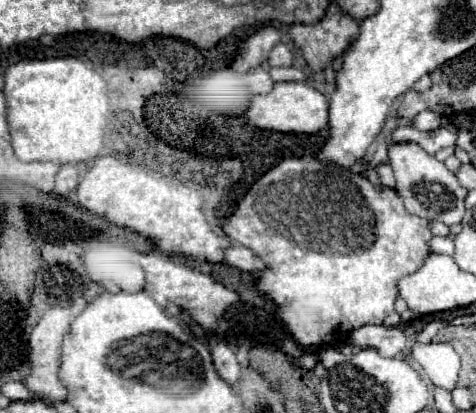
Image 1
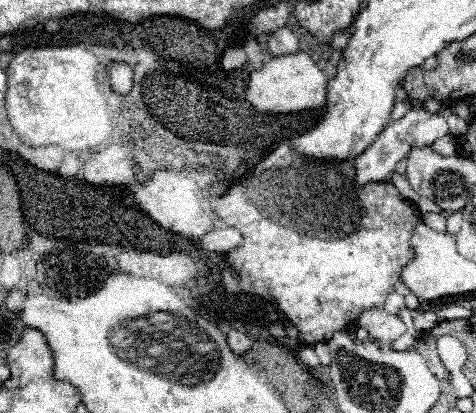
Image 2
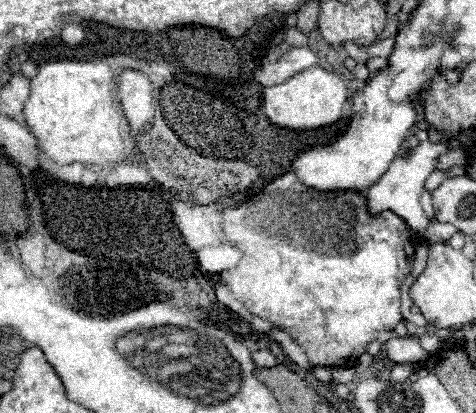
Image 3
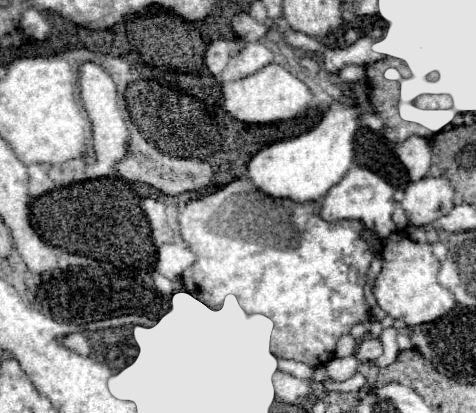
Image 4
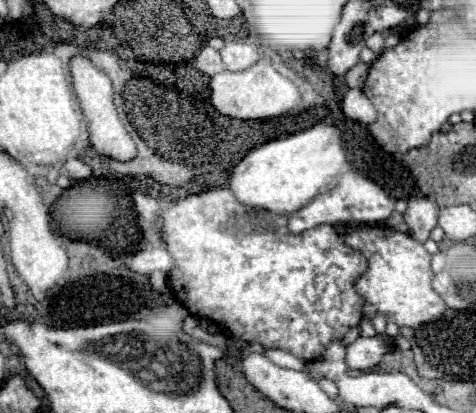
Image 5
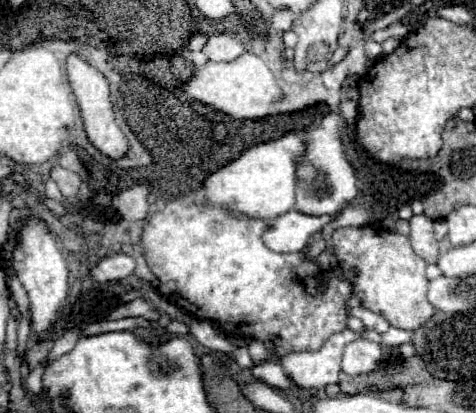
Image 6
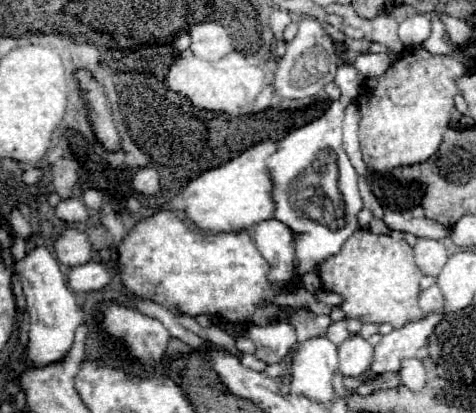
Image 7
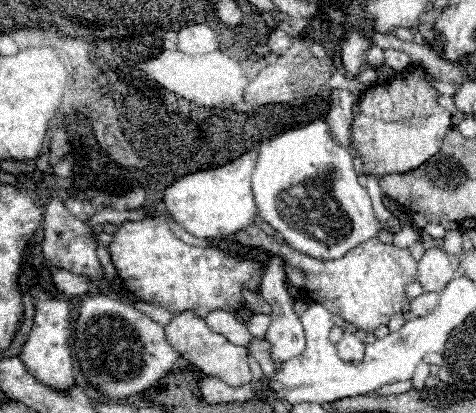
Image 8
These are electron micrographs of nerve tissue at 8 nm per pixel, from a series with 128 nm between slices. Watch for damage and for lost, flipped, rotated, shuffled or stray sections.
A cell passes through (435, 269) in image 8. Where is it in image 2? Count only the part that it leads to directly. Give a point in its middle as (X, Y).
(449, 180)

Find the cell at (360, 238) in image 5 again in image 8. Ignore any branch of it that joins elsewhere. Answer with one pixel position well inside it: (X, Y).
(368, 285)

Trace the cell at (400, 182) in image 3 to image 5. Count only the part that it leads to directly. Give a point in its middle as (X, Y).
(355, 199)

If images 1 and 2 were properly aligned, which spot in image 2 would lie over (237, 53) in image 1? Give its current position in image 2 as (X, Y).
(244, 37)

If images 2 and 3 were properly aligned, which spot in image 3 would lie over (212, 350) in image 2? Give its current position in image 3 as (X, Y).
(231, 367)

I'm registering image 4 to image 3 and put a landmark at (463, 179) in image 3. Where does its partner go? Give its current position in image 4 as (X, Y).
(433, 174)

